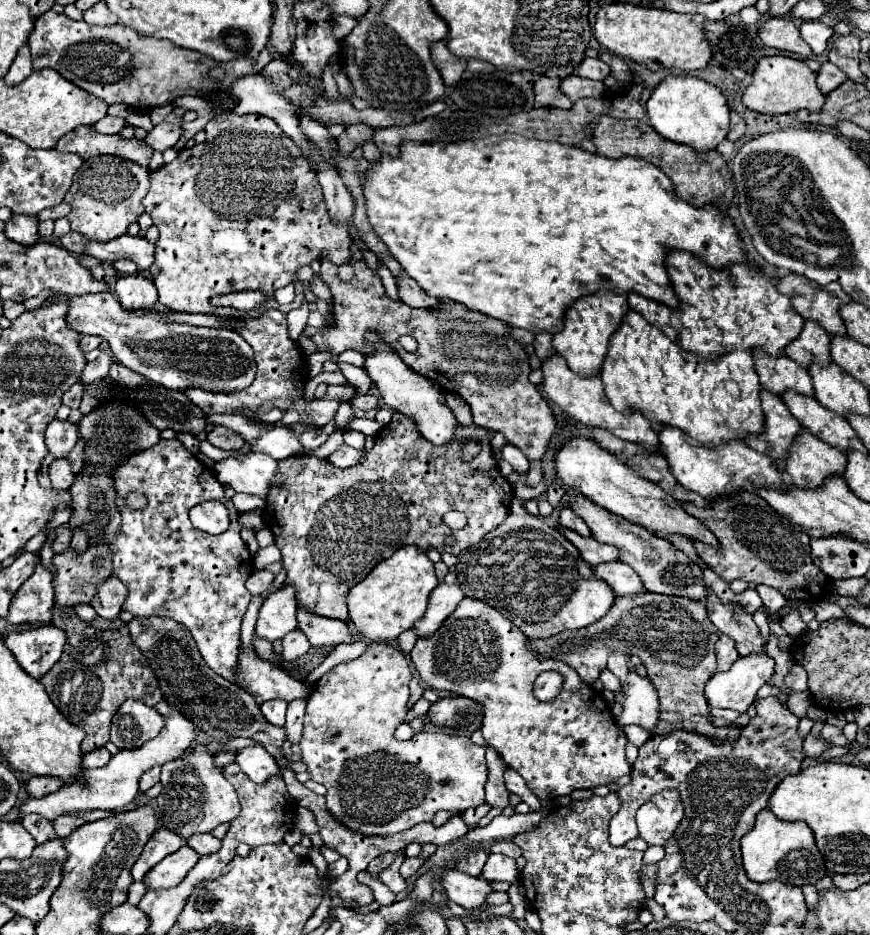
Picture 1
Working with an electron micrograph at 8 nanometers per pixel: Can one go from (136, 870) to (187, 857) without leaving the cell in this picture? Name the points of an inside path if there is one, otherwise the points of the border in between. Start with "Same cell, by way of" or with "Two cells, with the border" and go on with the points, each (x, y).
Two cells, with the border (142, 881), (145, 875), (159, 861), (172, 855), (181, 847), (186, 846)

